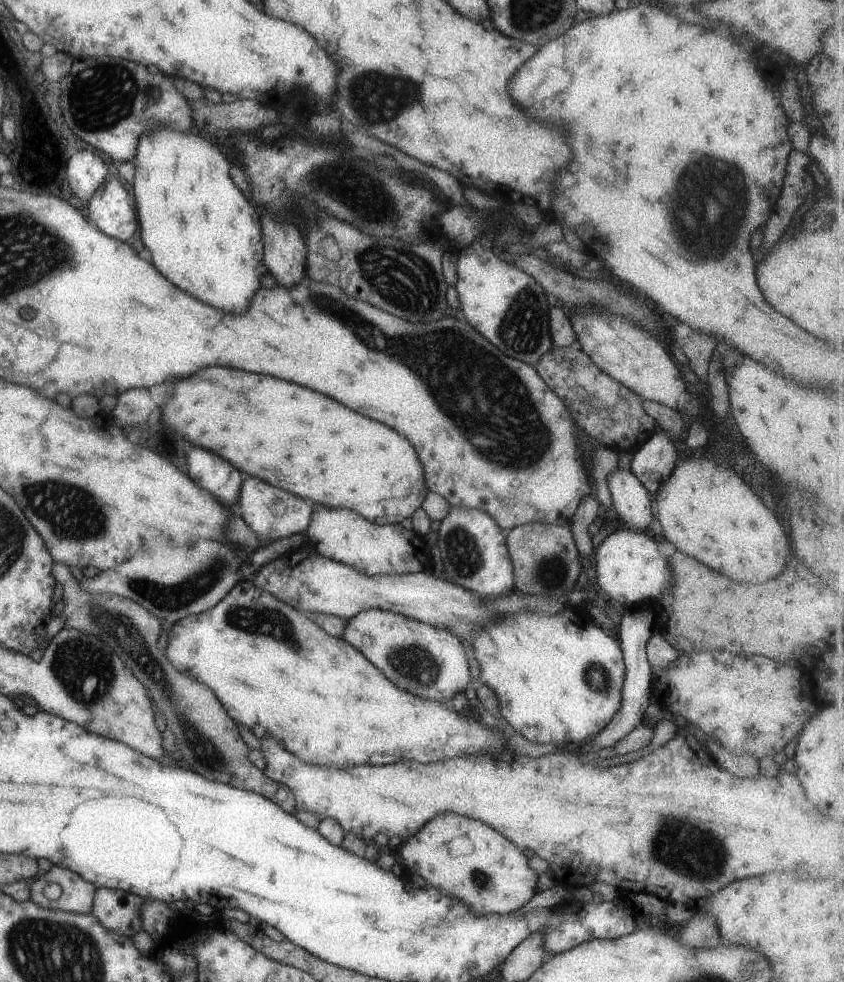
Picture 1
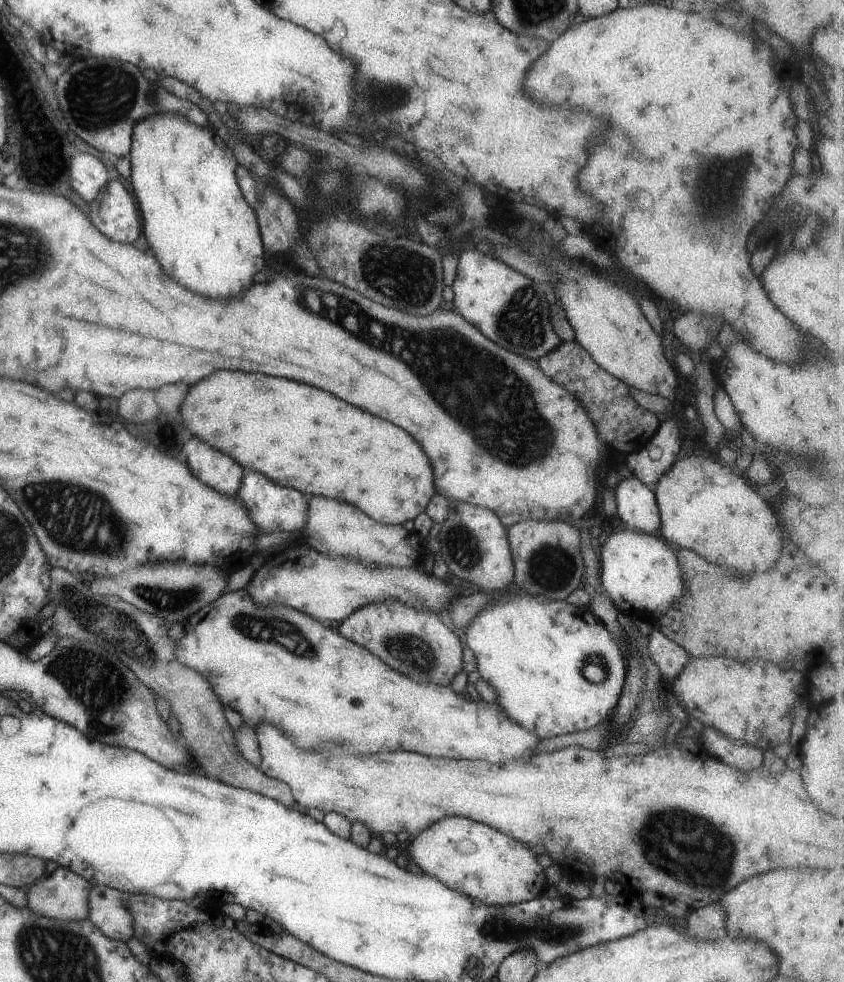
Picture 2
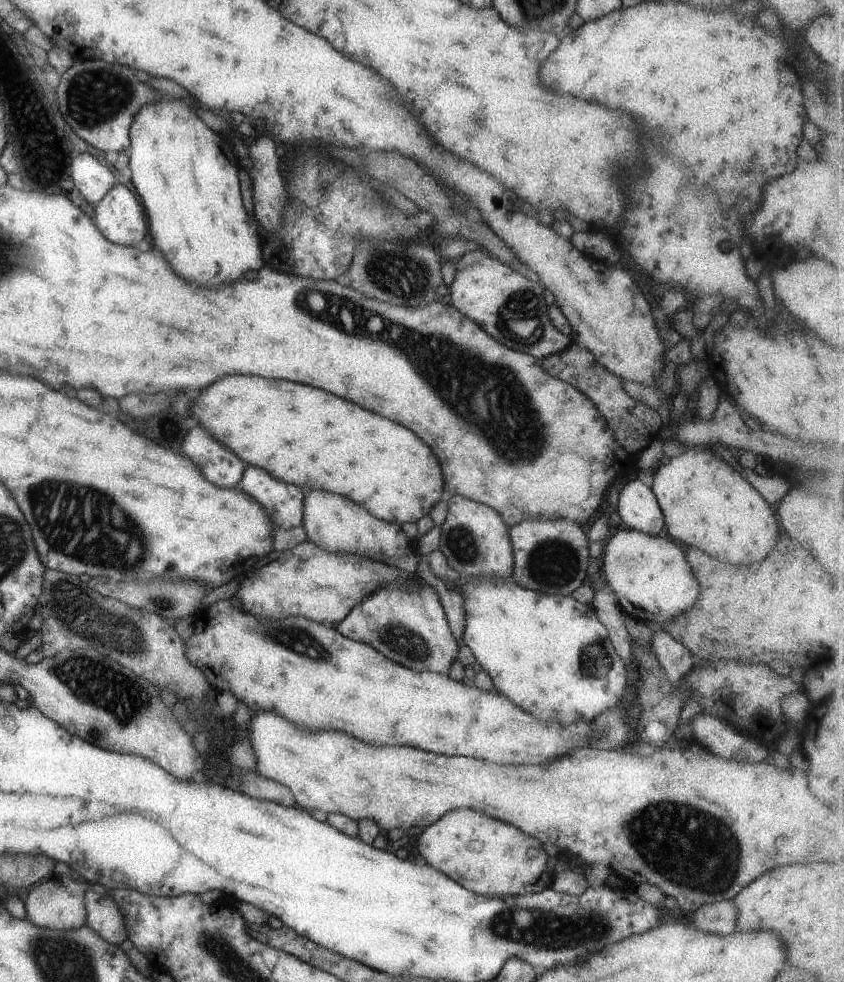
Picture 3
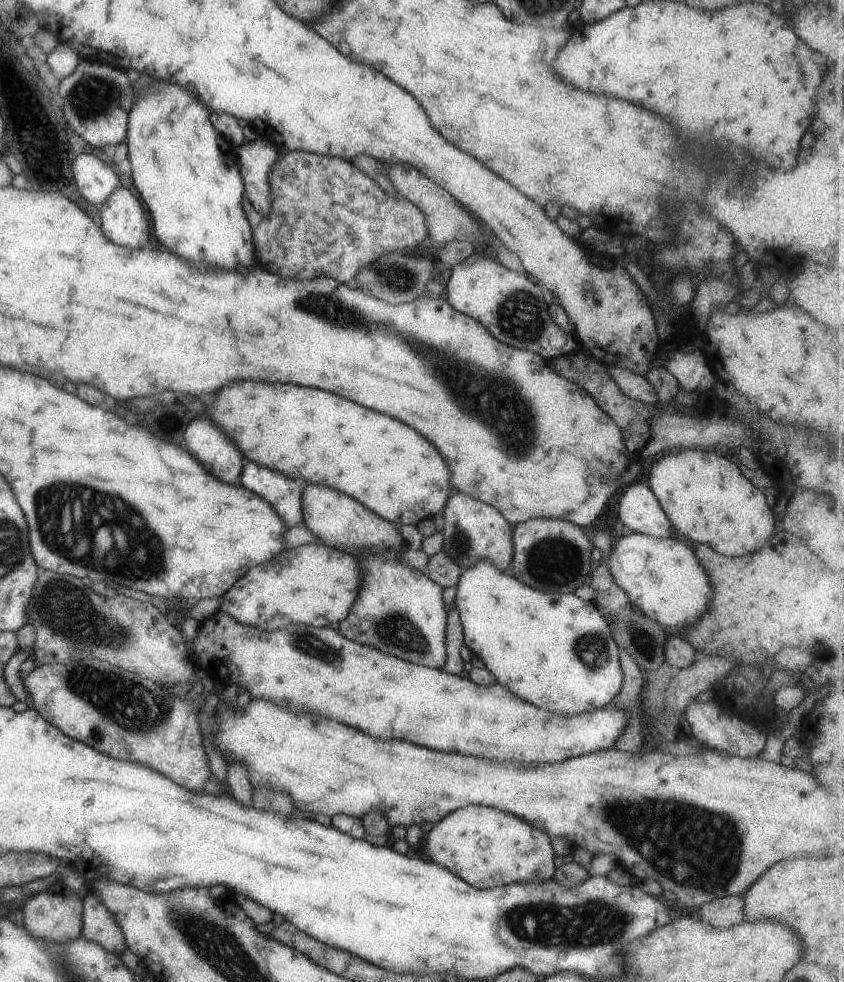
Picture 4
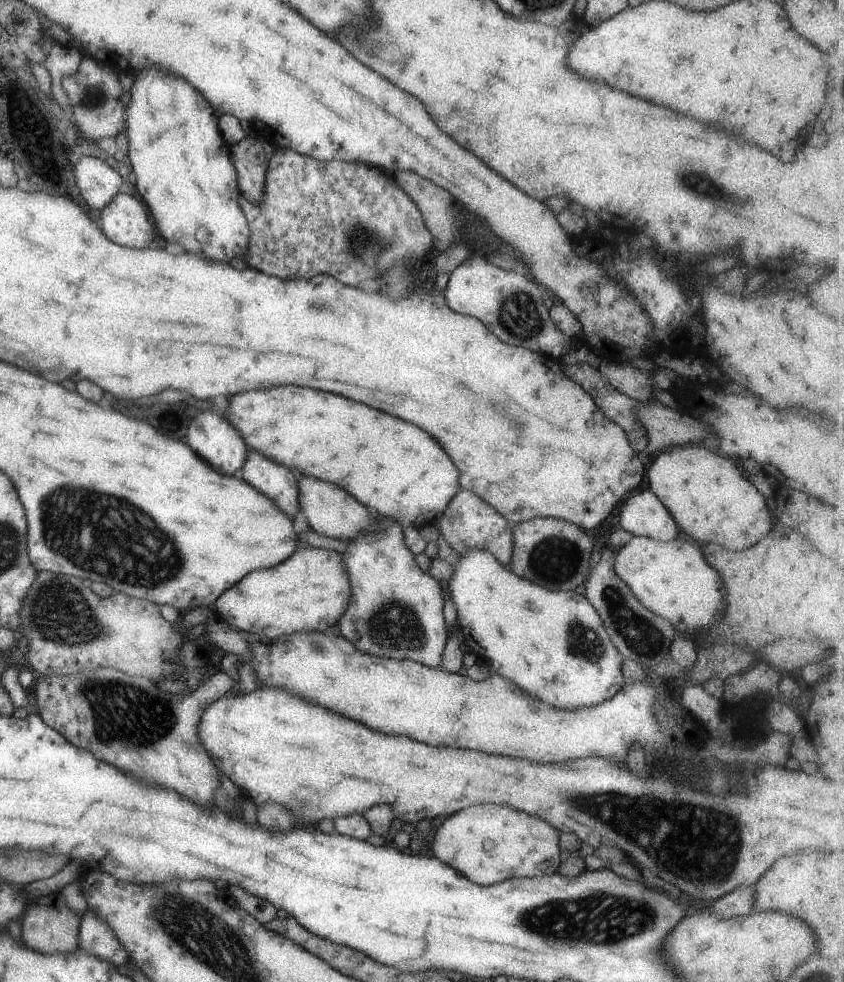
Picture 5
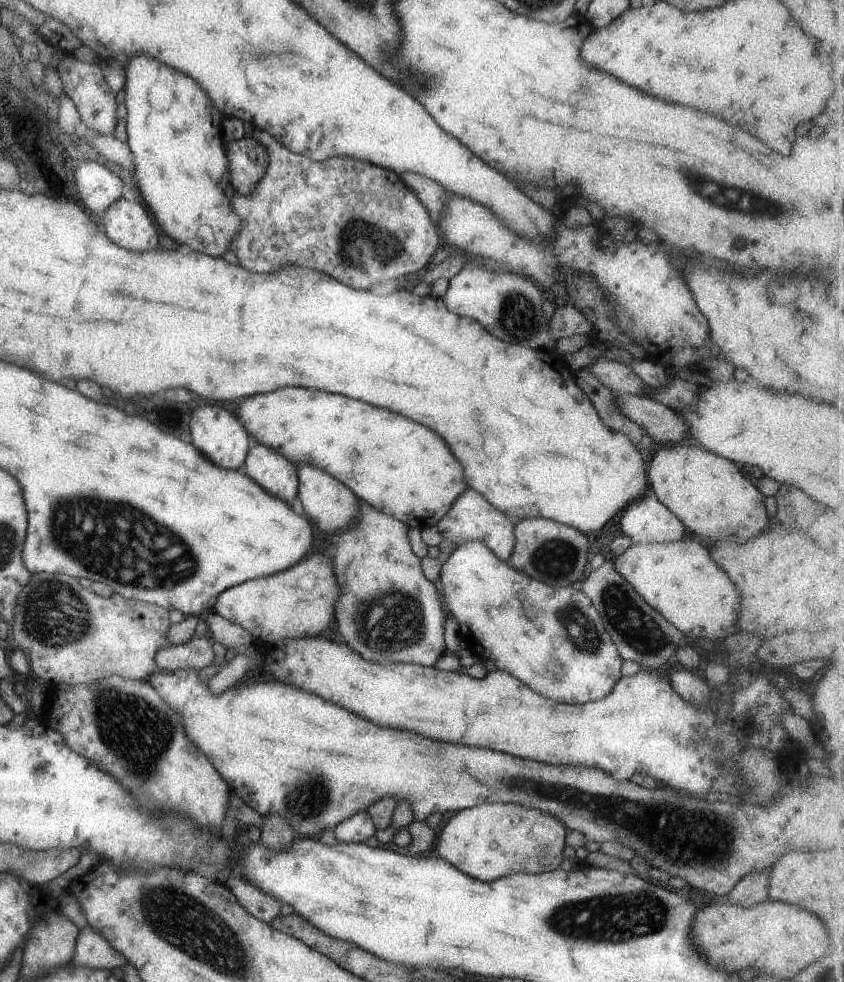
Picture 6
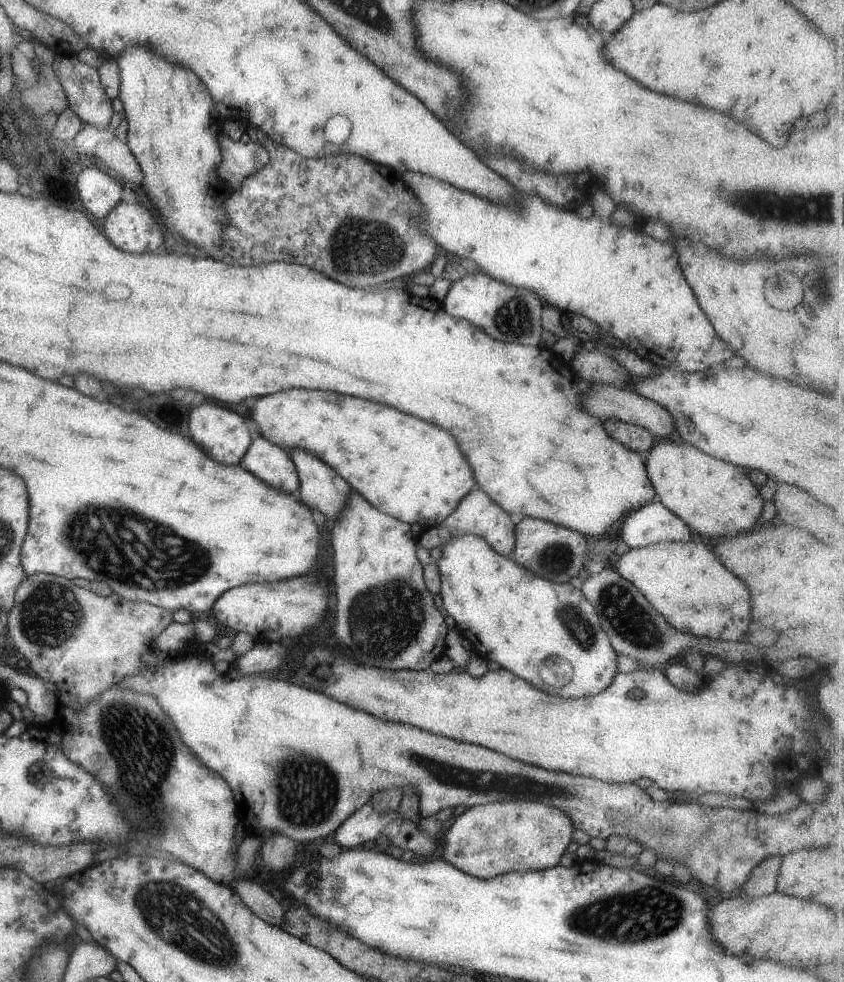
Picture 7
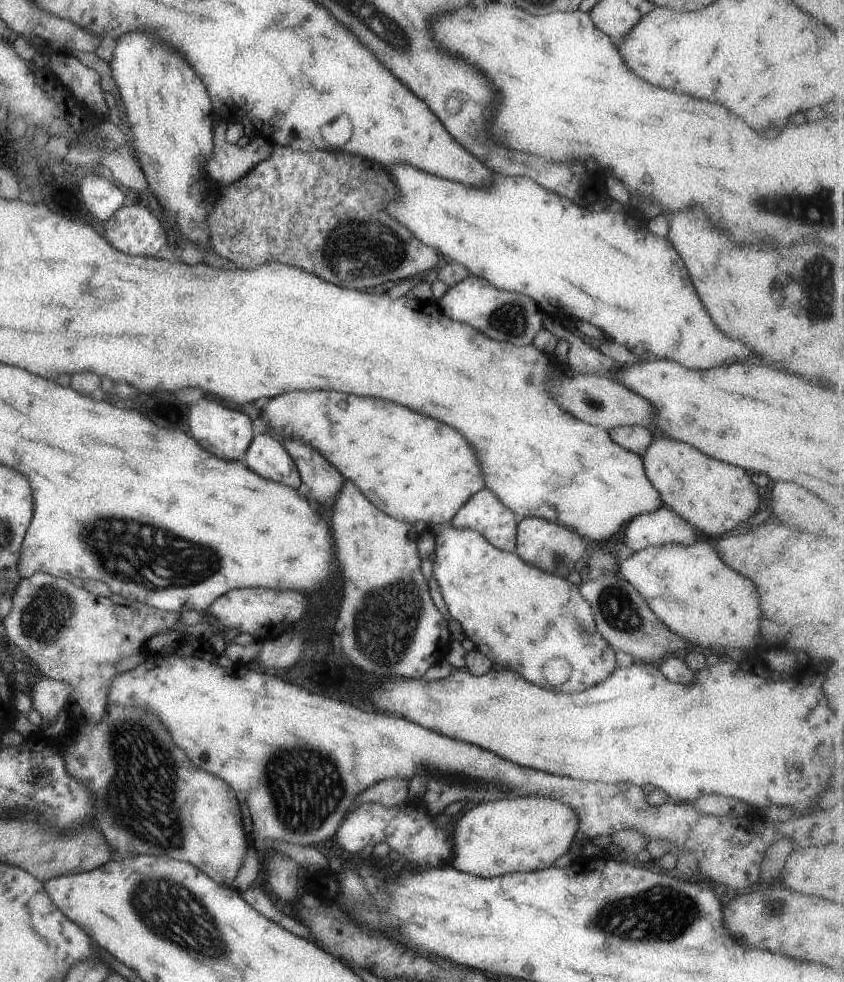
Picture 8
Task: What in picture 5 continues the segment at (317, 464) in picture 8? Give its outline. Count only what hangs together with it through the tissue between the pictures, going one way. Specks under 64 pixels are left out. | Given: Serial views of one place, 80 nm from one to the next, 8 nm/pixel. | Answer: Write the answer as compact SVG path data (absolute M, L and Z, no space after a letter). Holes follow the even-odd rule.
M301 476L298 486L299 510L302 512L302 516L307 519L307 526L317 534L330 539L339 539L346 543L352 541L357 535L364 535L376 530L378 522L372 515L374 512L371 512L366 506L361 506L355 498L351 498L339 486L315 480L311 476Z

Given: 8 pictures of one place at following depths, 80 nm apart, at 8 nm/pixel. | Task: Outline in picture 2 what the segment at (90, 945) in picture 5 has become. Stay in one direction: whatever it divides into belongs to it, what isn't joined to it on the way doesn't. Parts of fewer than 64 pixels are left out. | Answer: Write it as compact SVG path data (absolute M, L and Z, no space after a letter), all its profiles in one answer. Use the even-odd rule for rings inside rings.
M93 886L88 892L88 919L106 936L127 941L132 932L132 916L124 905L125 892Z

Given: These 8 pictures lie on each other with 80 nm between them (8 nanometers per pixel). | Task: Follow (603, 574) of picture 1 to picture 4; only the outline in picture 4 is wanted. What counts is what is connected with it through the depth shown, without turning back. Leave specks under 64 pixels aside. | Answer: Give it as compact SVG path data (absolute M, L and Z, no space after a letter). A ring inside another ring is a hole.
M638 532L620 536L610 548L606 565L609 567L613 582L625 592L628 602L650 621L659 623L671 632L677 632L681 626L687 626L689 622L693 622L693 618L698 619L703 614L705 606L709 604L711 598L709 580L703 574L699 562L695 560L693 550L677 539L653 538Z

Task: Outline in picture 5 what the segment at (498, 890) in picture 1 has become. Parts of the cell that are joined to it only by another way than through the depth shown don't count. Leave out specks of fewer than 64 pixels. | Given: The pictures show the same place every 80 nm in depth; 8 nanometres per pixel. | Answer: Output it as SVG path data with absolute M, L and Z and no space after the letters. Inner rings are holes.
M493 803L469 805L445 818L429 844L433 856L473 884L489 886L511 877L553 874L560 865L559 832L544 820Z

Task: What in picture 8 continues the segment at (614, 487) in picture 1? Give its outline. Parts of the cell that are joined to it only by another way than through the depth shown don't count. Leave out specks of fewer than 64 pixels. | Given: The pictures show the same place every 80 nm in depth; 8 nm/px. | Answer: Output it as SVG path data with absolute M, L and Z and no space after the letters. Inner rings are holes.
M665 505L658 506L655 510L645 511L634 516L625 524L621 541L631 548L633 552L647 548L648 546L659 546L662 544L690 545L695 542L693 527L678 514L675 514Z

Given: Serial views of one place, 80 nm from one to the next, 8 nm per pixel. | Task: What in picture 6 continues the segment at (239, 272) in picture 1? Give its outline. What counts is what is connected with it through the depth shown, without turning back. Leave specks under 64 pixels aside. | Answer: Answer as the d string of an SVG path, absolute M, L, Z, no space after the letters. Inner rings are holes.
M141 54L129 58L127 68L124 68L123 87L126 143L130 152L133 152L135 170L133 182L141 192L145 204L151 208L155 220L167 236L181 244L187 244L191 250L197 250L198 253L223 258L222 255L229 250L232 240L240 231L240 218L229 204L233 192L229 186L228 162L224 153L225 141L220 134L221 116L209 97L197 86L197 82ZM201 226L207 226L205 232L199 232Z

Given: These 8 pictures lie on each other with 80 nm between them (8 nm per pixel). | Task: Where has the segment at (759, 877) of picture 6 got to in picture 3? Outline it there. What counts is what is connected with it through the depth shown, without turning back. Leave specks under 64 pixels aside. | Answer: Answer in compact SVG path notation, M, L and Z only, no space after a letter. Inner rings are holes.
M732 900L705 903L693 911L693 926L701 932L726 935L733 932L737 911Z

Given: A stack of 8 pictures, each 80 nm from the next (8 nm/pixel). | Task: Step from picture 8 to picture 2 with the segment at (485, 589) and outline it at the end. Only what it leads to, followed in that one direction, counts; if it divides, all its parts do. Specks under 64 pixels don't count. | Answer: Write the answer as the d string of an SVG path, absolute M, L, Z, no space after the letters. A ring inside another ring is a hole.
M521 592L521 596L513 596L511 594L511 596L498 596L496 599L497 601L493 606L487 606L484 610L476 612L473 620L466 627L465 644L467 644L467 648L473 652L476 658L476 670L479 672L480 678L487 682L491 688L494 688L497 705L502 710L505 710L506 716L511 721L532 732L539 740L551 738L551 736L559 734L569 734L569 732L586 731L589 728L596 727L603 720L607 719L614 710L621 694L626 675L625 662L623 662L623 656L619 651L619 644L617 644L615 639L610 635L610 632L602 625L602 622L594 617L591 610L588 607L573 606L565 600L555 602L539 598L538 596L527 595L523 592Z

